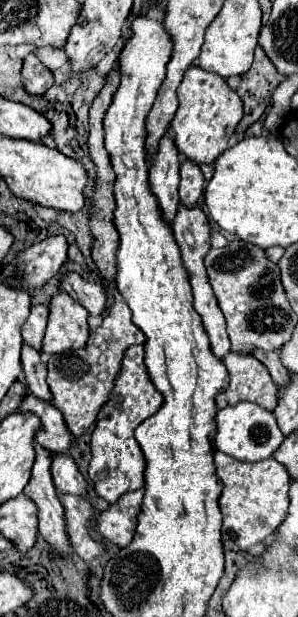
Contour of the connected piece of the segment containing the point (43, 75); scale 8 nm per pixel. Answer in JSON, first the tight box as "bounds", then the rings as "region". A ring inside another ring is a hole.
{"bounds":[23,55,53,95],"region":[[[27,55],[23,61],[23,87],[29,95],[45,95],[47,89],[53,85],[53,73],[35,57]]]}

